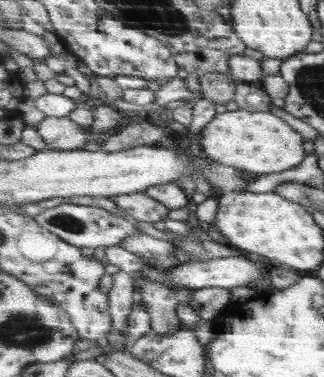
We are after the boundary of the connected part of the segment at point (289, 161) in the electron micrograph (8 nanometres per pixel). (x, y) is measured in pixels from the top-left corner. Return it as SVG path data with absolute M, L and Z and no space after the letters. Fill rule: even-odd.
M247 109L218 115L201 133L205 158L255 174L271 174L299 167L307 159L303 133L271 112Z

